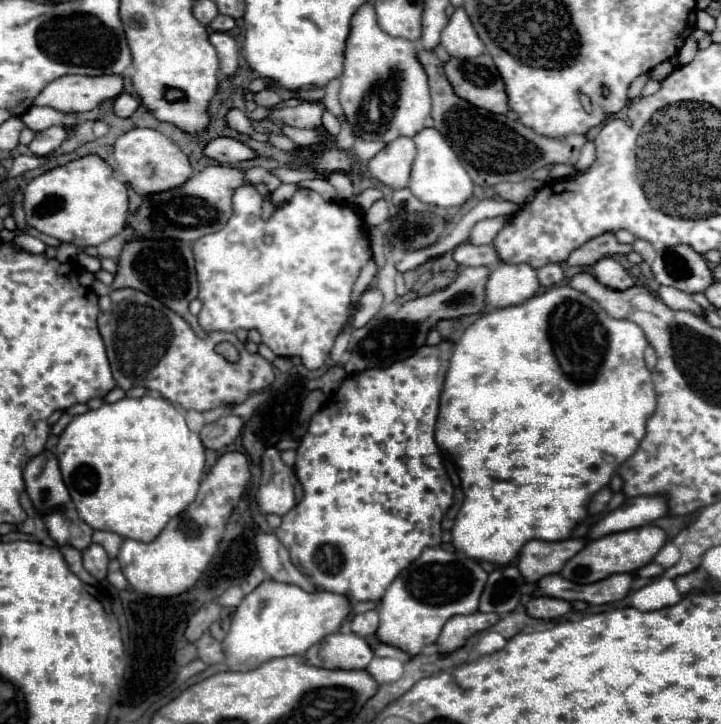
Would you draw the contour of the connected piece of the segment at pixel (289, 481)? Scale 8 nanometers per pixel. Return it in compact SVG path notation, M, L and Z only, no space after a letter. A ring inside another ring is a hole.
M269 448L263 454L261 462L263 474L255 502L263 514L287 514L295 506L295 476L289 466L285 466L279 458L279 450Z

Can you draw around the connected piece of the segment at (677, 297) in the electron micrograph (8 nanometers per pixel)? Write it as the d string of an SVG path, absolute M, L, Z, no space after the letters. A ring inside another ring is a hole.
M659 288L659 298L669 306L669 308L675 308L675 310L691 310L695 312L697 316L705 318L705 310L685 292L679 292L677 288Z

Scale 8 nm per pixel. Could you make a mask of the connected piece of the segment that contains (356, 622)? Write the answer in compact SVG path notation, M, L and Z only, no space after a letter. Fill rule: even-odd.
M369 610L369 612L363 612L359 616L353 618L351 622L351 630L359 636L369 636L369 634L375 634L379 628L379 616L377 616L377 610Z

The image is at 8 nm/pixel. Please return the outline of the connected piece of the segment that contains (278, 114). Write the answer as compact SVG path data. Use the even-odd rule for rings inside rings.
M303 102L299 106L281 106L273 108L267 114L267 120L271 120L277 126L295 126L295 128L315 128L321 126L321 102Z

